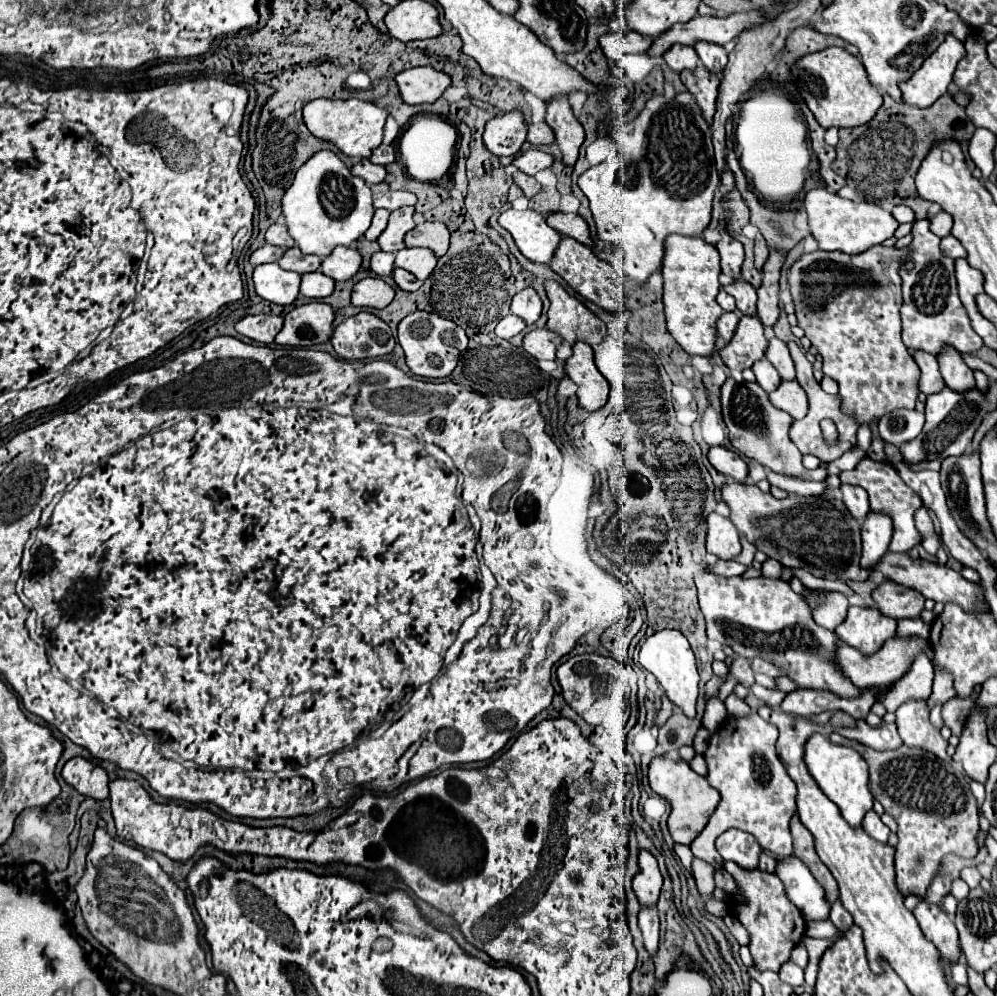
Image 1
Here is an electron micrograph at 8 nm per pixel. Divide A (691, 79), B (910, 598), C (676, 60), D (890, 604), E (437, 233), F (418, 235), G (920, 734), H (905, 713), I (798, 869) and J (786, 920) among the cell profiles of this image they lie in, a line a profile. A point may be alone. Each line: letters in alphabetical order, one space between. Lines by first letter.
A
B D
C
E F
G H
I
J

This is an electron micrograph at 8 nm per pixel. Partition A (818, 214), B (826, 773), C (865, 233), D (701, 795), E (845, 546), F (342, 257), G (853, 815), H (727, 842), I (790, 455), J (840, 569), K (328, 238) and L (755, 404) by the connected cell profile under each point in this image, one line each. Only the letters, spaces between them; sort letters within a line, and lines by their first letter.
A C
B G
D
E J
F
H
I L
K

